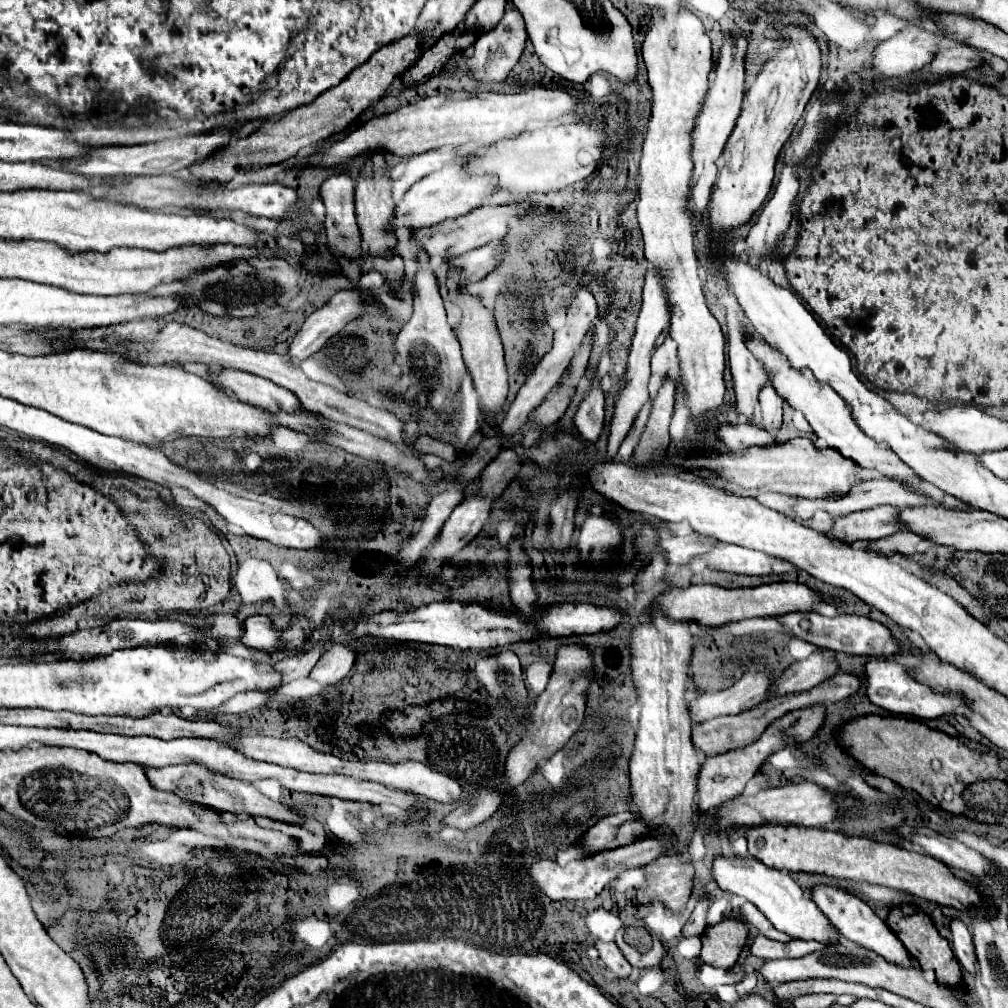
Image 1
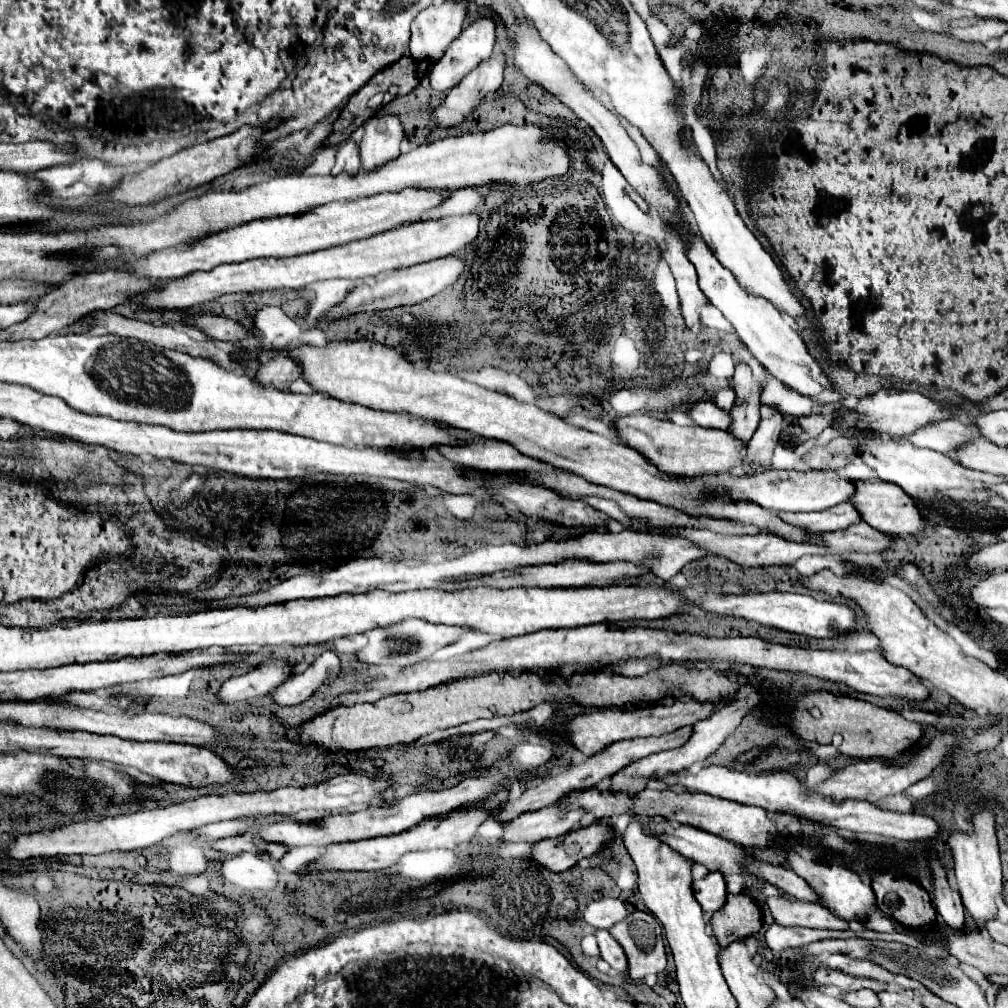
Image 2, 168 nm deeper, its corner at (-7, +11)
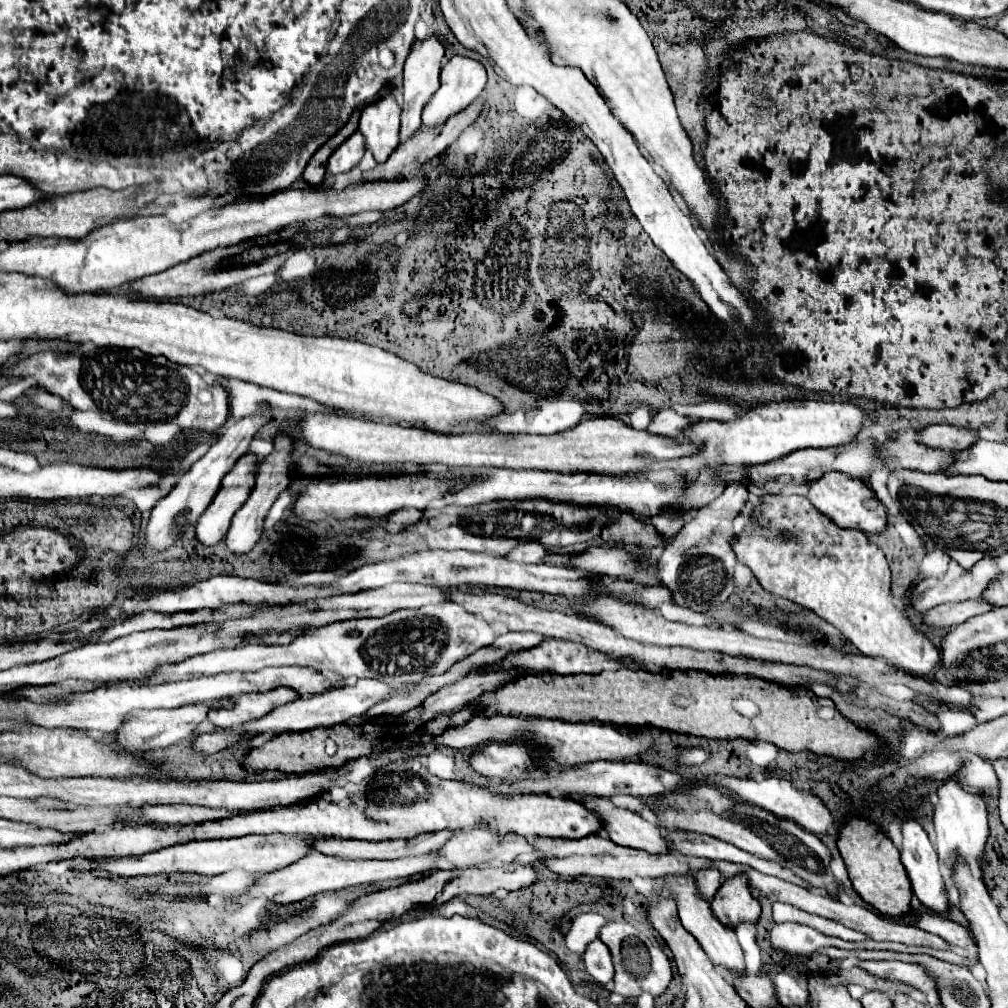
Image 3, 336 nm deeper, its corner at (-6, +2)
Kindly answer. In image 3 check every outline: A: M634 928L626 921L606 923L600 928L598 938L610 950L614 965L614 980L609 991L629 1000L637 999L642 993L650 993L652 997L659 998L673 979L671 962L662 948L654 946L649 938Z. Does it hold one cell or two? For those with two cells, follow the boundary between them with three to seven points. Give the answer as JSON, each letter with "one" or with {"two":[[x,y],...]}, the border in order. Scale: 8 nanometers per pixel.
{"A":"one"}

